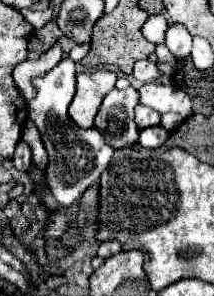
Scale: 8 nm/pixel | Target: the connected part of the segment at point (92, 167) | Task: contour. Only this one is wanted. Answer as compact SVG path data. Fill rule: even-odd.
M63 58L45 76L35 78L33 84L37 88L37 96L29 102L29 118L39 128L41 140L47 148L49 162L45 168L45 182L51 196L61 206L71 206L83 196L87 188L91 188L99 180L99 176L111 162L113 148L105 144L105 138L101 138L101 132L97 128L81 130L67 114L67 108L75 94L75 62L71 58Z

